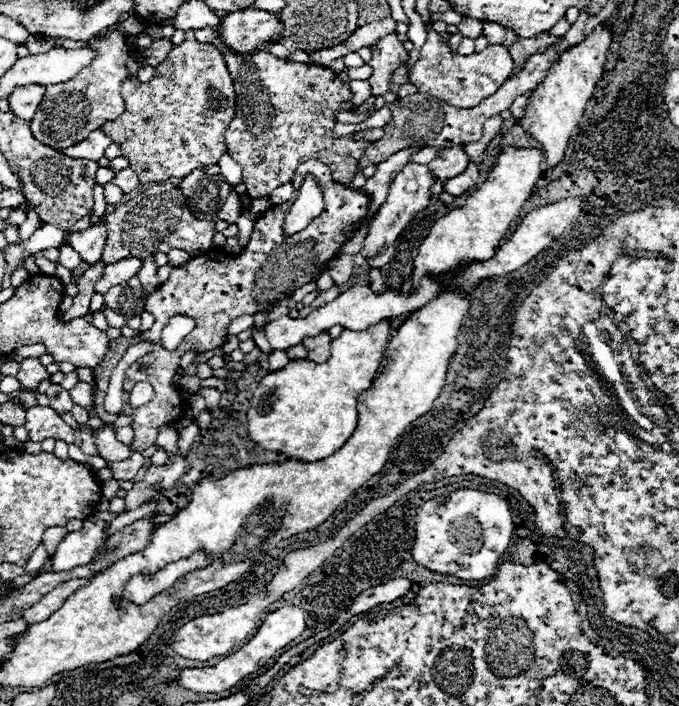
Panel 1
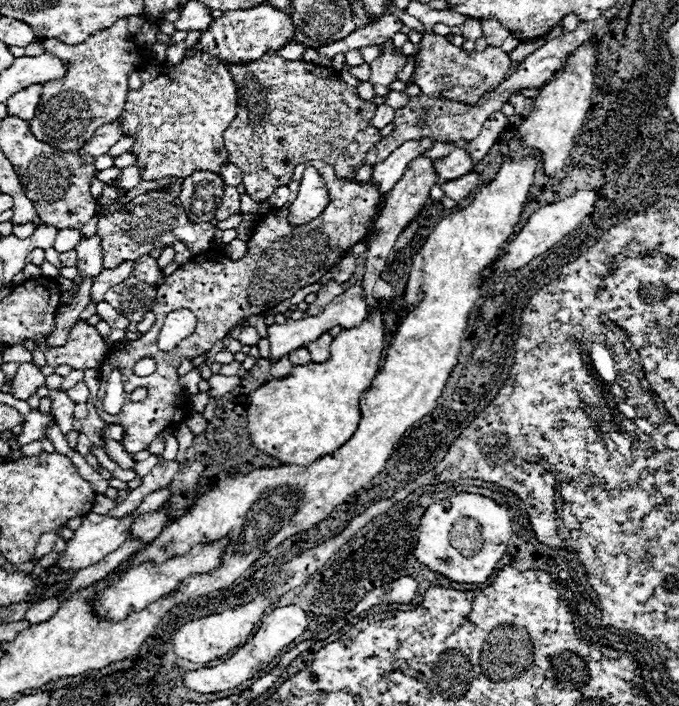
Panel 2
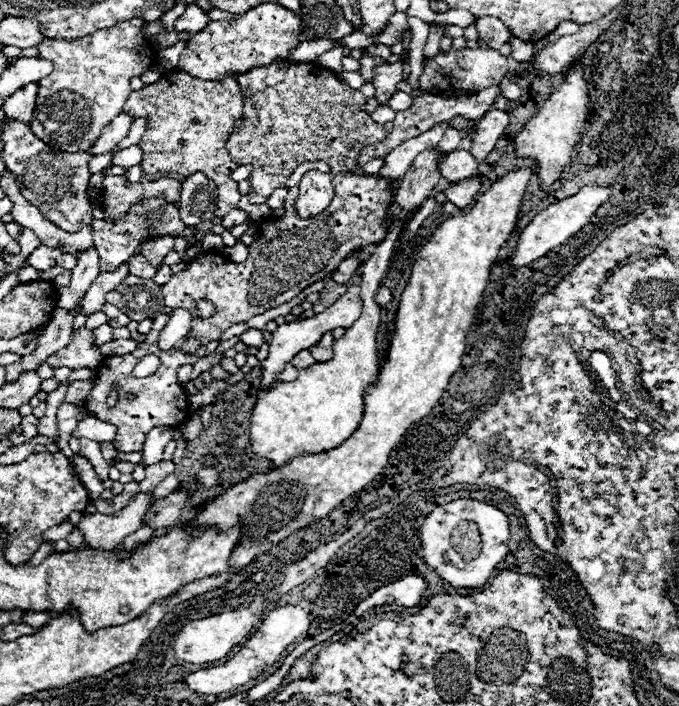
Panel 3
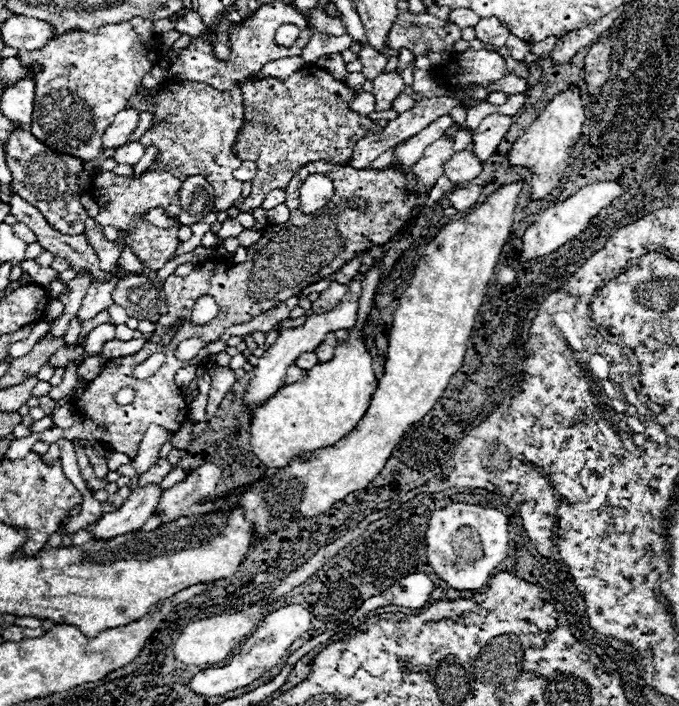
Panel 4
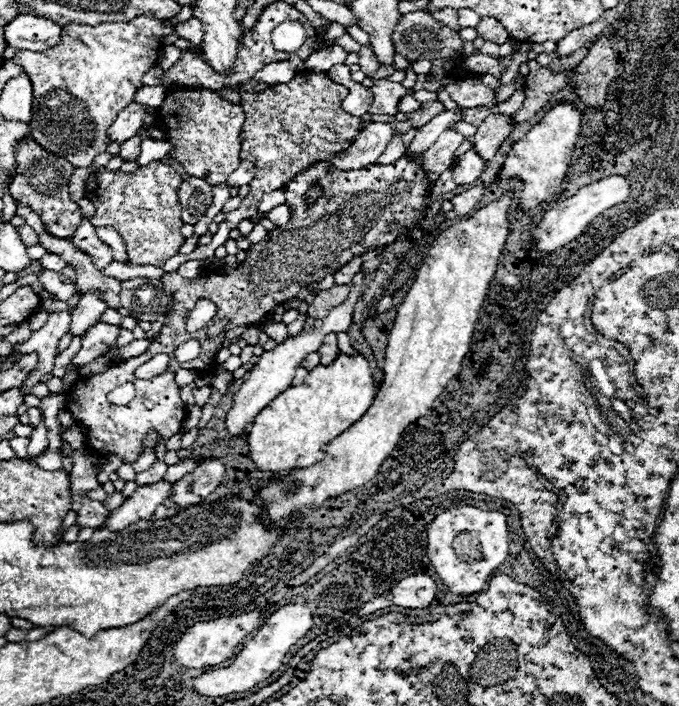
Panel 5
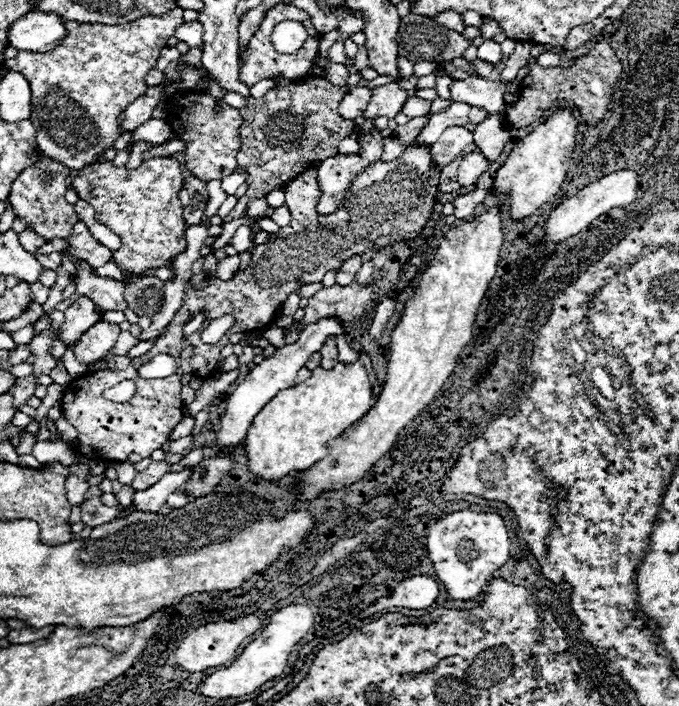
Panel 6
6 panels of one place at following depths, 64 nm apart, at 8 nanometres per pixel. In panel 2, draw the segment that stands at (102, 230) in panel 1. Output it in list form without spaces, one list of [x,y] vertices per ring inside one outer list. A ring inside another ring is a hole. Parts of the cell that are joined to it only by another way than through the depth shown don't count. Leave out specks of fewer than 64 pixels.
[[[94,234],[90,238],[82,238],[76,244],[76,252],[78,252],[78,268],[80,268],[80,278],[74,280],[76,290],[82,278],[86,276],[98,276],[102,272],[102,242],[100,236]]]

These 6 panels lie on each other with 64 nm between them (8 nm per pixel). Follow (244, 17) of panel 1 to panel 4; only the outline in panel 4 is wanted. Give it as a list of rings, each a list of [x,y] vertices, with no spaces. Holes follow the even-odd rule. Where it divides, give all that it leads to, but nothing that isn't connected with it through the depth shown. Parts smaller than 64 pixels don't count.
[[[270,2],[270,4],[260,6],[248,18],[232,24],[228,32],[230,32],[230,58],[226,62],[218,60],[214,56],[214,40],[208,34],[202,34],[202,38],[192,38],[186,48],[178,50],[178,60],[166,70],[166,76],[176,76],[180,80],[206,82],[206,84],[214,86],[216,90],[228,90],[232,84],[242,82],[248,76],[252,76],[254,72],[262,70],[262,66],[268,62],[274,62],[278,58],[288,58],[288,56],[300,56],[302,48],[308,44],[308,40],[312,36],[306,18],[284,2]],[[282,24],[296,24],[300,28],[300,36],[290,48],[278,46],[274,42],[274,34]]]

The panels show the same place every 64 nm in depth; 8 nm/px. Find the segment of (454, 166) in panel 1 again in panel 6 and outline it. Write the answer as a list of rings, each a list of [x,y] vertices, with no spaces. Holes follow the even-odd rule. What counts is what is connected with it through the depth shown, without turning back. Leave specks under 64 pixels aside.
[[[470,152],[470,154],[464,154],[464,160],[460,162],[460,168],[458,168],[458,184],[460,186],[468,186],[468,184],[474,184],[476,178],[488,170],[488,160],[478,154],[478,152]]]

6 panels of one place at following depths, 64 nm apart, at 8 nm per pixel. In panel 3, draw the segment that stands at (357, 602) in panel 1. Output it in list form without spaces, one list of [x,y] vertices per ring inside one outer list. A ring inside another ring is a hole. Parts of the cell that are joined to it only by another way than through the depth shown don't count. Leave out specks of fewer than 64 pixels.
[[[404,576],[384,588],[378,588],[374,594],[370,594],[366,600],[362,600],[356,610],[352,612],[354,616],[362,616],[366,610],[372,606],[384,606],[384,604],[398,604],[398,606],[418,606],[422,600],[422,590],[426,588],[424,578],[420,576]]]

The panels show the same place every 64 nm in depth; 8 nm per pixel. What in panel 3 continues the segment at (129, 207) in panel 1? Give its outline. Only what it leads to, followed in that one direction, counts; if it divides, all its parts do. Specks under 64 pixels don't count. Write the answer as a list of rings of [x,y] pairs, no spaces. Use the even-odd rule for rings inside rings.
[[[150,198],[134,204],[126,216],[118,222],[106,222],[106,220],[92,220],[92,230],[94,230],[94,246],[100,254],[100,268],[102,272],[112,272],[120,264],[128,262],[132,256],[142,252],[142,242],[144,238],[162,238],[162,234],[172,234],[172,236],[186,236],[190,246],[200,248],[202,242],[196,240],[194,236],[194,226],[186,226],[180,222],[180,210],[176,206],[170,206],[164,198]]]

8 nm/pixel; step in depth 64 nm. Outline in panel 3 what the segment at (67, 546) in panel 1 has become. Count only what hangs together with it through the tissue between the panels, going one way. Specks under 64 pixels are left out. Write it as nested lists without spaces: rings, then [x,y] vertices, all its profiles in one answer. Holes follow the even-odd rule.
[[[150,492],[138,494],[126,508],[114,514],[88,514],[78,524],[84,546],[92,550],[114,550],[126,536],[136,532],[150,508]]]

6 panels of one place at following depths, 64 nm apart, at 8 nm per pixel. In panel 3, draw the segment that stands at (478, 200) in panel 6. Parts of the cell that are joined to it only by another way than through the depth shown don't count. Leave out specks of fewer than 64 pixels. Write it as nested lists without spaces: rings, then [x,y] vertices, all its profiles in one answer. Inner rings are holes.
[[[466,178],[462,182],[454,182],[450,184],[444,194],[450,202],[454,202],[458,208],[466,208],[468,204],[474,202],[474,196],[480,192],[482,184],[476,178]]]

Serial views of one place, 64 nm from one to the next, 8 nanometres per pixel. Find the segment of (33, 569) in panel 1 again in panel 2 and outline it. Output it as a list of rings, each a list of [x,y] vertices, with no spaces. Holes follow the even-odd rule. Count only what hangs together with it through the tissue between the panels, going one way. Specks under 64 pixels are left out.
[[[56,530],[44,532],[44,534],[40,536],[40,540],[38,540],[38,546],[36,546],[36,552],[34,552],[34,560],[40,560],[42,556],[46,556],[46,554],[52,550],[52,546],[54,546],[56,540],[58,540]]]

